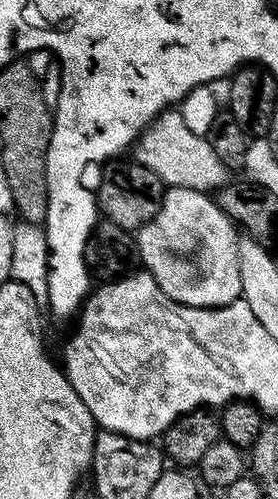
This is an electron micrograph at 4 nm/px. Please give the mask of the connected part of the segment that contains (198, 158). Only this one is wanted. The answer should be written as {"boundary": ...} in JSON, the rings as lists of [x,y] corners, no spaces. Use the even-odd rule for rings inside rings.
{"boundary":[[[168,108],[154,118],[135,139],[134,161],[140,162],[163,182],[164,187],[189,188],[204,192],[218,191],[229,181],[229,167],[221,164],[217,152],[209,145],[206,137],[190,130],[181,120],[178,109]]]}

